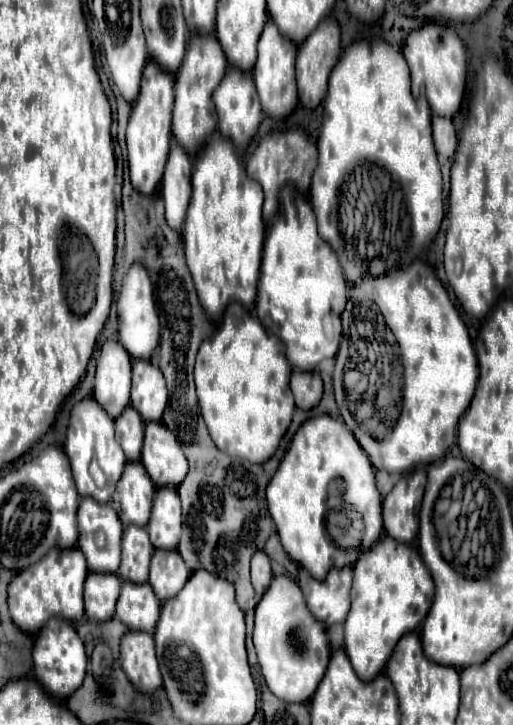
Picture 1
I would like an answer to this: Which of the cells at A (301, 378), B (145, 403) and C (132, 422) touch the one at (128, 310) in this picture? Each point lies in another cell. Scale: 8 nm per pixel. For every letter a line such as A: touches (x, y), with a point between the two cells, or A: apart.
A: apart
B: touches (144, 358)
C: apart

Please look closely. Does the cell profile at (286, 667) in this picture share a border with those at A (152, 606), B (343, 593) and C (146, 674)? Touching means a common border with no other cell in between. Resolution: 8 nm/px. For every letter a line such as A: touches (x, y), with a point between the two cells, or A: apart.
A: apart
B: touches (309, 609)
C: apart

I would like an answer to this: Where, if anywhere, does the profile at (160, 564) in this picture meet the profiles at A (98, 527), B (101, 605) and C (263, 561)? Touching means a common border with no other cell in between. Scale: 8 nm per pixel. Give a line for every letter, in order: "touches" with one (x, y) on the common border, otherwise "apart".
A: apart
B: apart
C: apart

